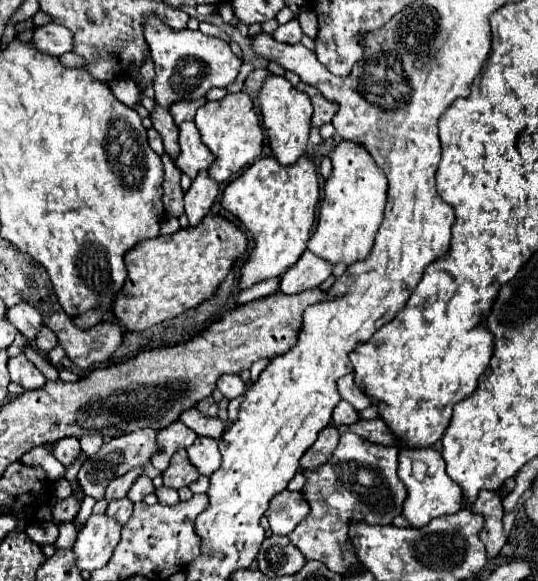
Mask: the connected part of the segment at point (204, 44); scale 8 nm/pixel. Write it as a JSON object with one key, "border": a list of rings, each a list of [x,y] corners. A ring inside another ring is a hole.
{"border":[[[148,18],[144,24],[144,36],[150,46],[152,62],[156,66],[154,92],[156,104],[170,108],[180,100],[204,98],[210,88],[230,86],[242,66],[242,60],[230,50],[228,42],[222,38],[206,36],[200,30],[170,30],[158,18]]]}

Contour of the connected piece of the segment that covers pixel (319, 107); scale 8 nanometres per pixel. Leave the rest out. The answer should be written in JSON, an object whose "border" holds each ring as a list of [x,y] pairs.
{"border":[[[300,82],[300,84],[298,84],[298,90],[306,92],[306,94],[310,96],[312,104],[314,104],[312,126],[320,128],[322,124],[326,124],[326,122],[330,122],[330,120],[332,120],[332,116],[334,116],[334,114],[336,114],[336,110],[338,110],[336,102],[328,102],[328,98],[324,98],[324,96],[320,94],[320,90],[316,90],[314,86],[308,86],[306,82]]]}

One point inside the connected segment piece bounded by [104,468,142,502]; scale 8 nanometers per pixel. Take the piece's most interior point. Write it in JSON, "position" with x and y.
{"position":[118,488]}

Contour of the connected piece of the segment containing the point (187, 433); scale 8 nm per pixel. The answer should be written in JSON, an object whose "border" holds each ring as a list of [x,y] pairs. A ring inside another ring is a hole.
{"border":[[[180,420],[172,422],[170,426],[166,426],[166,428],[162,428],[158,432],[158,448],[160,450],[152,456],[152,464],[160,472],[164,472],[168,462],[170,462],[170,458],[172,458],[172,454],[176,450],[180,450],[180,448],[188,448],[190,444],[194,444],[194,440],[196,440],[196,432],[194,430],[184,426]]]}

